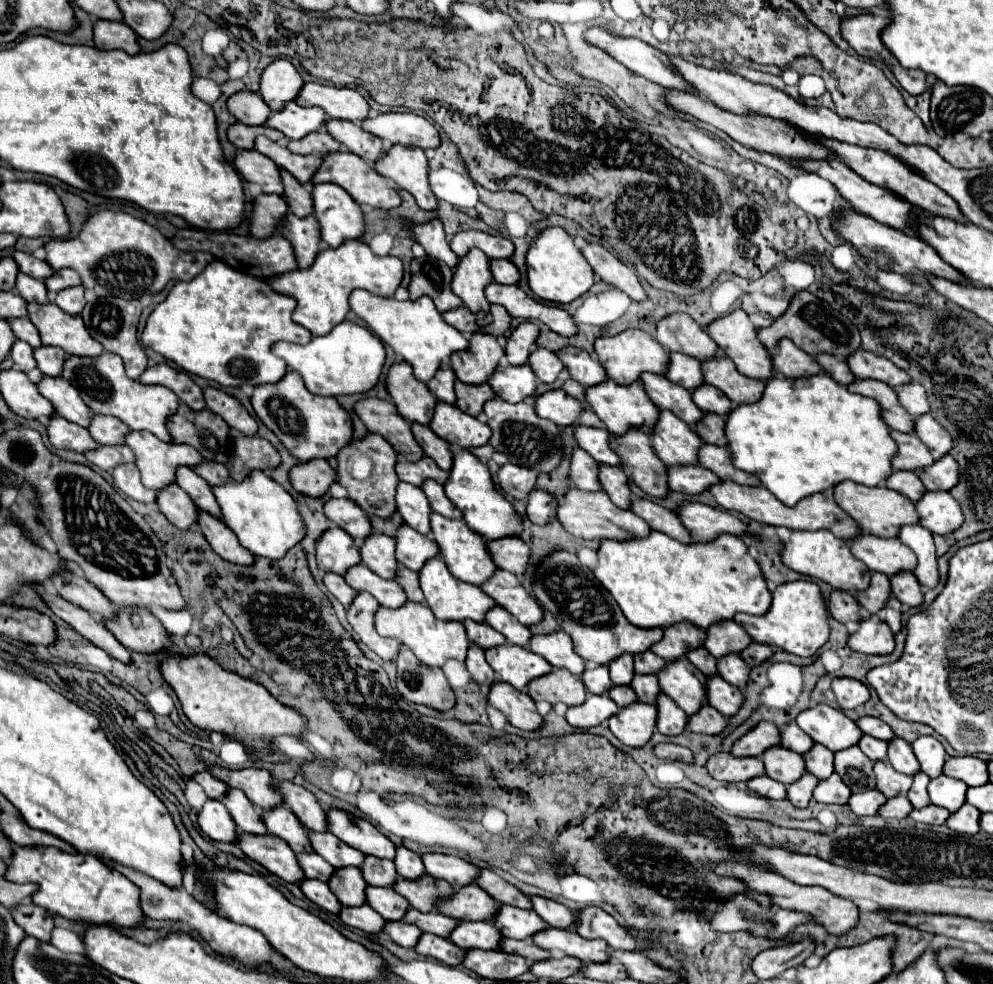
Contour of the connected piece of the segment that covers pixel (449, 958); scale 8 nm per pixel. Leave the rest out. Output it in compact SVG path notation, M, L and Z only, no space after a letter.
M430 933L420 935L420 941L416 943L414 951L424 957L434 957L438 961L444 961L448 965L460 965L462 957L464 957L464 949L456 947L450 939L436 937Z

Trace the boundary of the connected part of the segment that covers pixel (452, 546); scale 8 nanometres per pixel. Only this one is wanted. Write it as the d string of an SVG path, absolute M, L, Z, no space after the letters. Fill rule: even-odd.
M430 513L430 527L432 527L430 537L438 543L438 555L444 559L448 571L456 579L472 585L482 585L488 577L492 577L492 573L496 571L496 565L488 555L484 539L478 533L472 533L472 529L468 529L464 521L454 521L454 519L440 517L438 513Z

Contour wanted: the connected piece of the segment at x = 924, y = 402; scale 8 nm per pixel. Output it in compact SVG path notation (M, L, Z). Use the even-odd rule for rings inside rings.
M910 381L908 385L902 385L900 389L896 389L896 395L898 395L898 401L900 405L912 415L912 417L920 417L924 413L930 411L930 403L928 403L928 397L926 397L926 391L920 383L914 383Z

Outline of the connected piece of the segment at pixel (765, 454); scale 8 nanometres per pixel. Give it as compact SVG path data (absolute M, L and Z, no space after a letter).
M826 373L798 379L770 377L758 401L732 407L724 421L732 465L758 477L760 485L786 505L846 479L876 487L892 473L890 457L896 443L880 417L880 405L850 393Z

